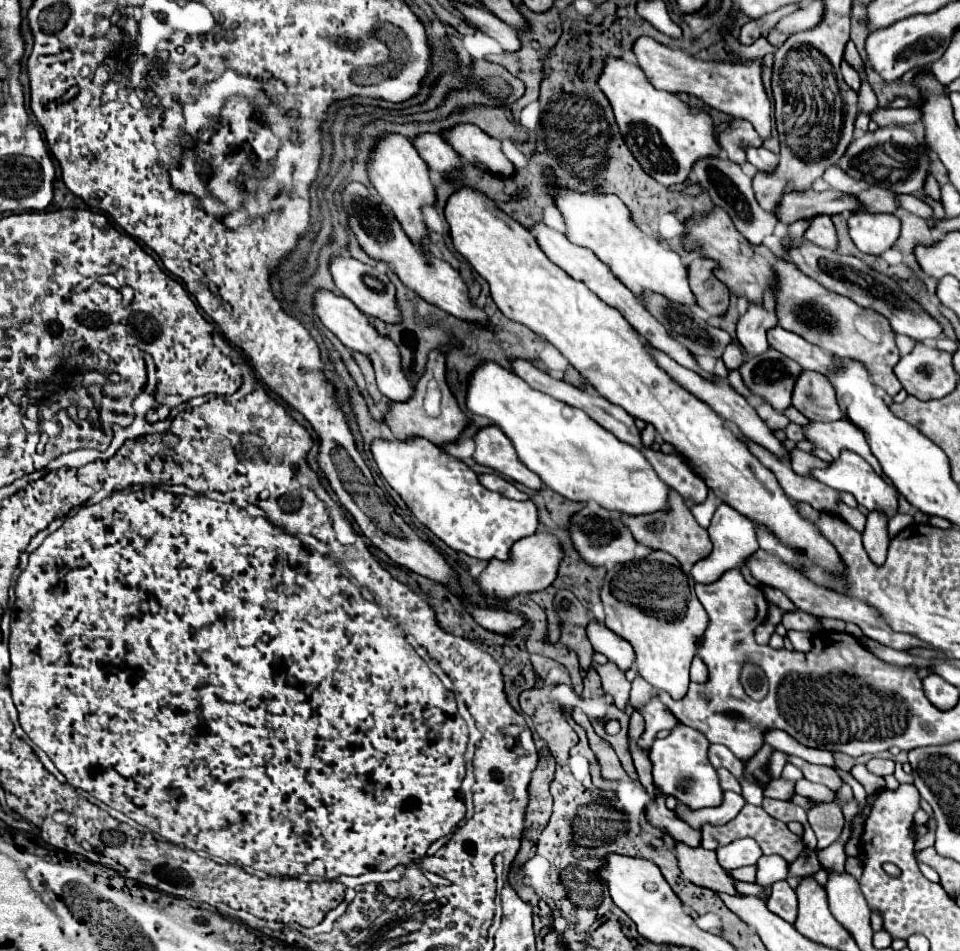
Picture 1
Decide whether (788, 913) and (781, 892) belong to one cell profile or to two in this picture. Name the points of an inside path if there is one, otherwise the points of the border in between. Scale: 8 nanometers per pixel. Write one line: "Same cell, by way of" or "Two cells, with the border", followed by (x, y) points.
Same cell, by way of (784, 903)

